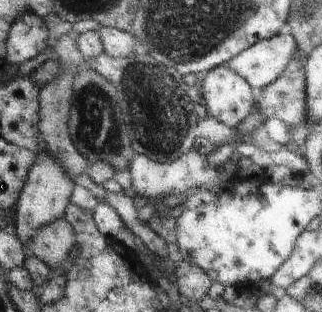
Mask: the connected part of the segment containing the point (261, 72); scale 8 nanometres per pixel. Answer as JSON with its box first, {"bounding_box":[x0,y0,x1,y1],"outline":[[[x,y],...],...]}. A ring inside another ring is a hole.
{"bounding_box":[227,29,299,93],"outline":[[[286,29],[275,37],[260,41],[253,47],[245,50],[243,54],[233,58],[227,65],[236,69],[240,74],[249,80],[255,91],[263,93],[266,87],[275,83],[284,73],[286,67],[292,62],[292,59],[298,54],[299,43],[291,31]]]}

